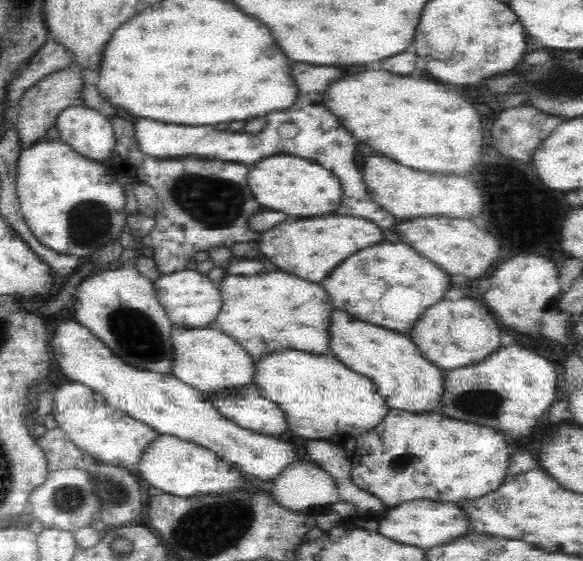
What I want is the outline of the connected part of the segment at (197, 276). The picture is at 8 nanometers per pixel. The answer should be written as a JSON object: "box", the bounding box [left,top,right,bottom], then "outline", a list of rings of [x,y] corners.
{"box":[152,270,221,328],"outline":[[[178,270],[172,274],[160,274],[152,281],[153,294],[164,307],[172,324],[192,328],[206,328],[213,325],[220,310],[221,297],[218,288],[207,275],[196,270]]]}

